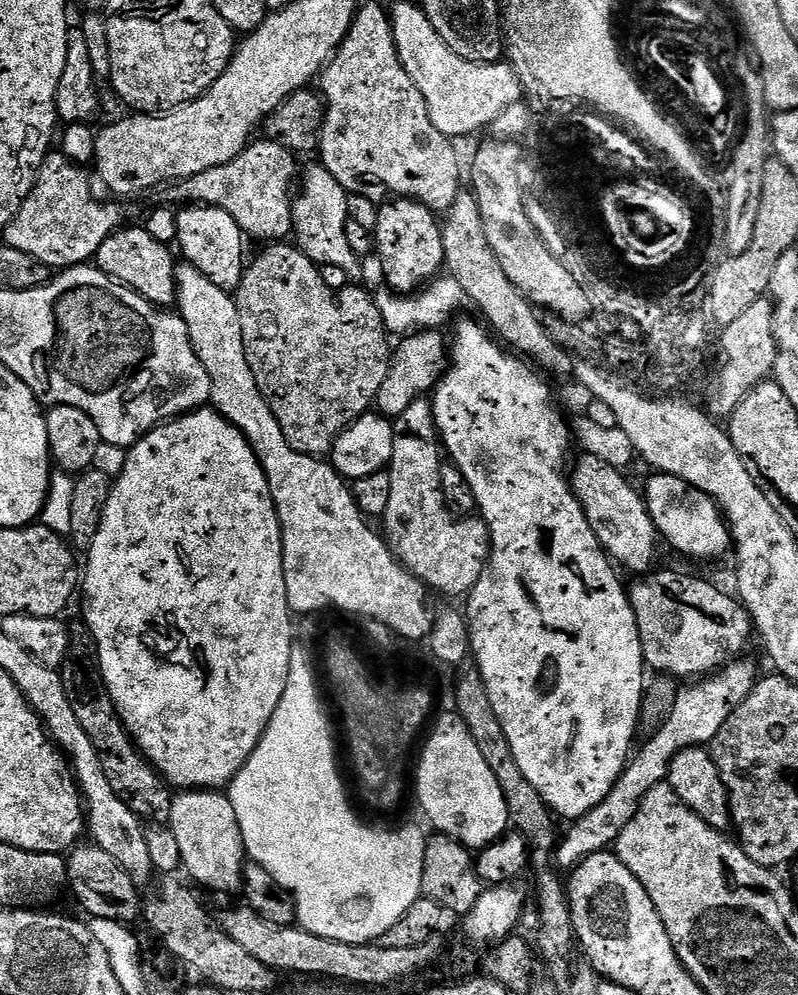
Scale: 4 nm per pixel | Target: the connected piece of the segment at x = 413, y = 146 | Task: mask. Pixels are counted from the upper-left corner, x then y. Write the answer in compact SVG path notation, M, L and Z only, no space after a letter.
M361 3L352 19L340 48L318 77L319 95L324 105L324 123L318 133L320 140L319 163L324 165L349 194L365 196L377 202L389 198L416 200L437 214L447 213L460 197L460 160L449 137L444 136L430 122L430 110L422 90L414 86L414 78L406 74L394 46L392 23L386 8L380 4Z

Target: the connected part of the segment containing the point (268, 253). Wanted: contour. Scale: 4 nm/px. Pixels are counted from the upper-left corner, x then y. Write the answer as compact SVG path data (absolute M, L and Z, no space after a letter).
M272 242L267 245L268 248L256 261L249 263L244 269L244 277L240 285L236 287L234 293L234 299L236 305L238 306L238 314L242 318L242 342L246 342L246 359L250 362L250 370L254 370L254 382L258 382L258 390L262 390L262 398L266 398L266 402L270 406L270 410L274 410L274 418L278 418L278 426L282 426L282 434L286 434L286 442L290 442L290 446L294 450L298 450L302 454L307 456L315 456L317 458L324 458L331 453L334 442L341 436L341 434L347 430L354 423L358 417L365 415L375 405L376 395L378 390L382 390L382 381L386 378L386 374L390 370L392 365L392 354L394 351L393 345L388 345L388 340L390 341L390 334L384 328L384 323L382 322L382 314L378 314L378 306L376 305L373 293L363 292L360 288L355 288L355 286L349 286L338 290L337 292L333 290L330 286L326 286L326 282L322 282L322 274L320 273L319 267L314 263L310 257L307 256L305 252L300 251L296 247L295 243L292 242Z

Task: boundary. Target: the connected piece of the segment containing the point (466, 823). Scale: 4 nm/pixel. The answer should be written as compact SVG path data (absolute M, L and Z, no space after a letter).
M454 710L444 713L436 722L422 752L416 772L416 796L421 810L439 835L454 838L470 850L479 850L500 839L509 829L509 811L505 794L490 764L478 749L465 720Z

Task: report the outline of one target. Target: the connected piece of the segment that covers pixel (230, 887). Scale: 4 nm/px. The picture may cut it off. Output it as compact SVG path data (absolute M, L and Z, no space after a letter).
M180 790L173 795L170 814L166 824L171 828L178 849L181 851L181 865L183 871L188 871L198 883L212 892L241 891L244 883L244 865L246 853L242 830L238 826L238 814L234 814L234 806L230 798L220 790Z

